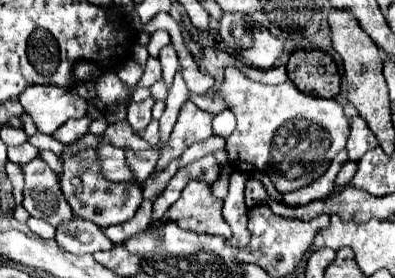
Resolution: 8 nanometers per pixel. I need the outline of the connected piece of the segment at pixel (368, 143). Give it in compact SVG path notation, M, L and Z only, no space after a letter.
M353 118L351 120L351 136L347 142L347 154L351 162L357 162L367 150L377 148L379 142L377 138L371 134L371 130L367 128L367 122L363 118Z

